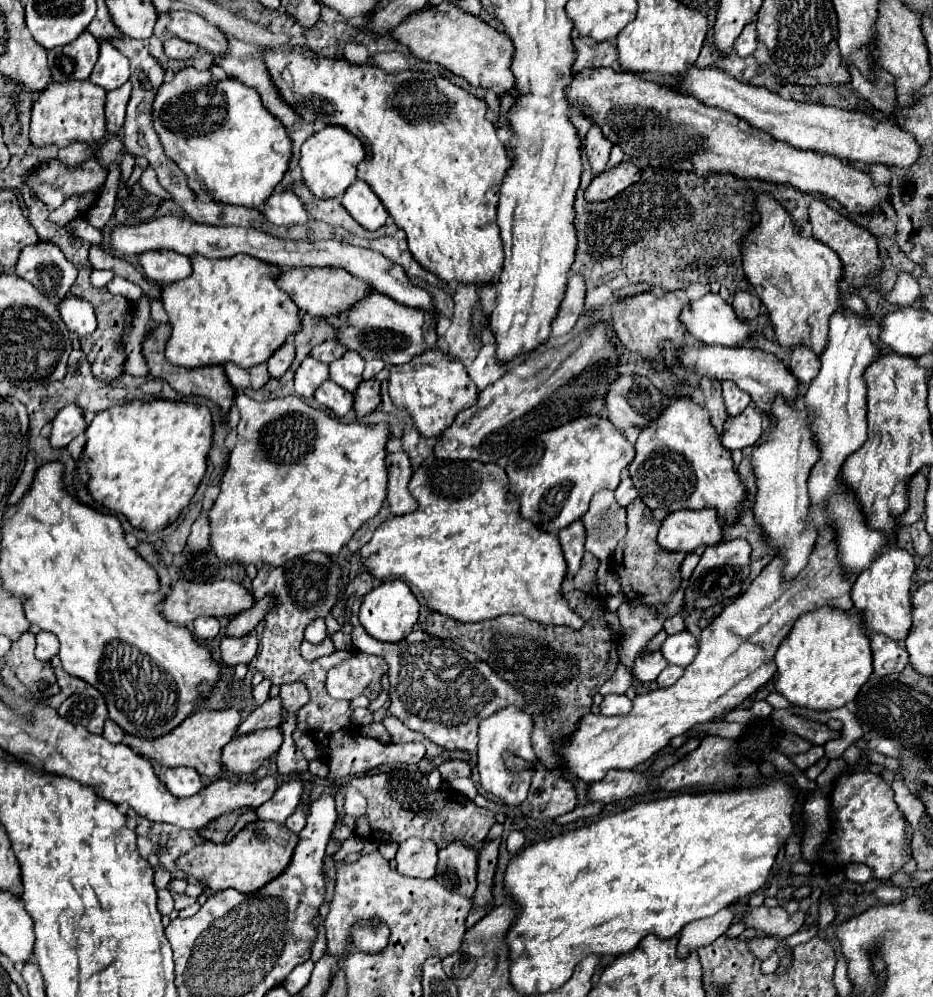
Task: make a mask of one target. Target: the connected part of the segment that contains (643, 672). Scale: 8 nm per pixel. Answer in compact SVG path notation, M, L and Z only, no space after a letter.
M645 652L645 654L641 654L641 656L635 660L635 664L633 664L633 674L635 674L641 682L653 682L667 664L669 664L669 662L661 656L661 652L653 652L653 654Z

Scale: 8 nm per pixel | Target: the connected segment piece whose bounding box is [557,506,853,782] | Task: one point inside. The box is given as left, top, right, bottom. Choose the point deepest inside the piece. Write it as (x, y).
(736, 651)

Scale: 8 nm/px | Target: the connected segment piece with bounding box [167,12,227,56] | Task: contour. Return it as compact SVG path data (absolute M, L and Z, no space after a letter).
M173 12L171 14L171 22L167 24L167 30L185 40L185 42L193 42L199 48L221 56L227 52L227 36L213 24L205 22L199 14L195 12Z

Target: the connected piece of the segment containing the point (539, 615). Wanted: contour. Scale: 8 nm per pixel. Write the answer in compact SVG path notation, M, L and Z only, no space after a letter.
M427 458L415 468L409 492L419 502L415 512L389 516L359 550L361 562L379 580L401 578L421 592L433 612L461 622L491 620L503 614L523 614L543 624L565 624L581 628L583 620L571 612L563 600L561 582L565 580L565 558L555 534L537 530L529 520L519 518L519 504L507 502L509 482L503 468L467 460Z

